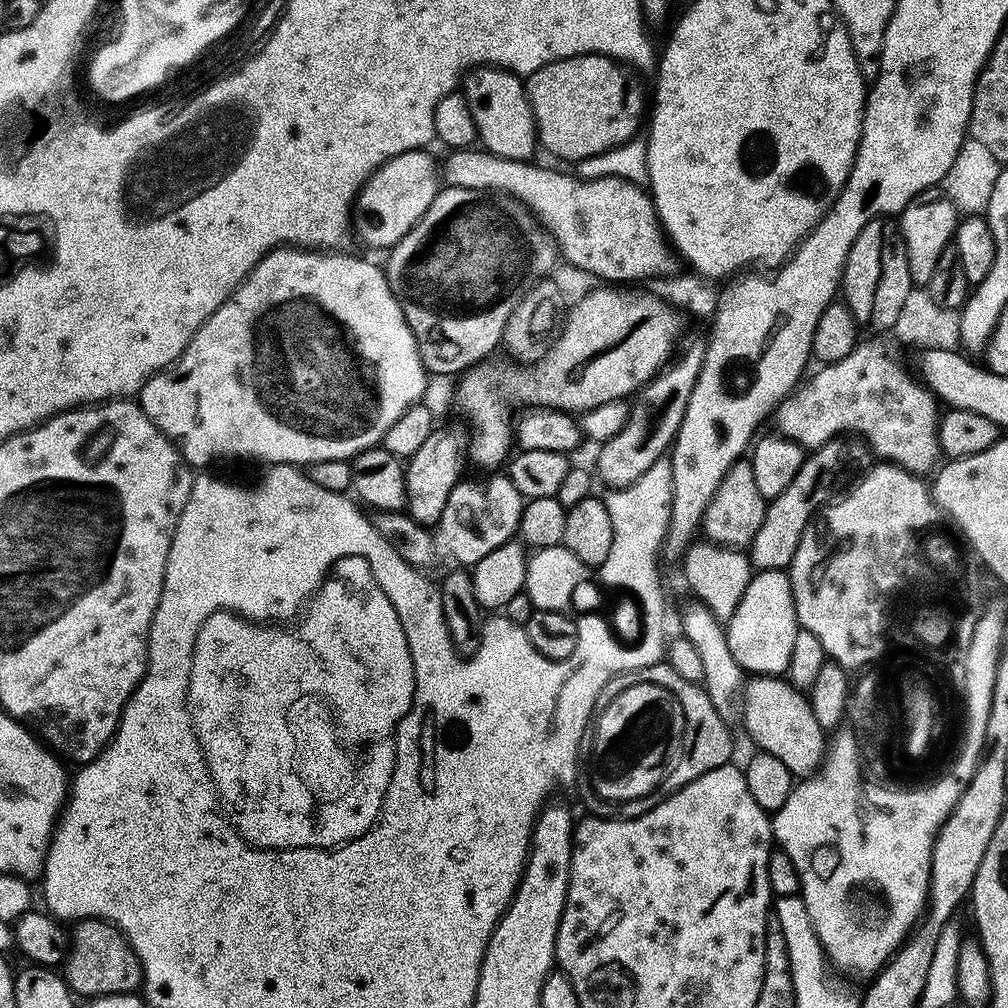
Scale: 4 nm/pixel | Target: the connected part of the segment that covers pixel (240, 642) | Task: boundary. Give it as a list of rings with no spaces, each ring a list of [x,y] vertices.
[[[347,556],[332,565],[324,583],[291,626],[273,626],[252,618],[243,620],[235,611],[225,610],[210,614],[210,618],[202,622],[198,638],[194,642],[194,654],[190,662],[188,712],[192,716],[192,725],[196,728],[196,737],[200,739],[200,749],[204,752],[219,803],[240,836],[254,848],[339,848],[341,844],[349,844],[351,840],[366,835],[380,818],[386,790],[390,786],[396,765],[396,730],[400,727],[402,718],[412,709],[415,697],[416,675],[406,642],[406,630],[402,630],[398,613],[394,611],[394,606],[390,606],[386,590],[378,586],[378,578],[374,578],[370,562],[366,562],[366,558]]]

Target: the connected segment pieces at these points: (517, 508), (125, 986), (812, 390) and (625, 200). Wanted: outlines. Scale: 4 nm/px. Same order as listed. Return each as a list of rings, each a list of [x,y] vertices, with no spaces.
[[[508,475],[489,476],[492,476],[489,480],[461,479],[454,490],[450,490],[450,498],[446,498],[446,510],[442,510],[438,525],[439,539],[442,544],[444,539],[449,554],[460,563],[457,565],[473,566],[517,535],[526,501]]]
[[[77,920],[62,965],[62,975],[77,997],[132,994],[144,983],[144,967],[124,933],[107,920]]]
[[[868,339],[872,340],[865,344],[857,343],[840,361],[817,367],[818,370],[812,377],[809,375],[789,396],[785,396],[774,409],[775,431],[805,450],[820,448],[826,442],[845,434],[855,434],[868,445],[873,457],[880,456],[876,458],[896,464],[913,474],[925,474],[928,471],[931,473],[937,467],[936,459],[941,459],[942,456],[938,438],[938,411],[936,412],[938,401],[927,384],[917,379],[913,373],[912,377],[888,353],[887,346],[880,341],[883,339]]]
[[[452,150],[447,154],[448,157],[442,160],[442,180],[447,187],[450,188],[476,188],[479,192],[494,192],[506,196],[513,196],[515,200],[519,200],[525,208],[529,209],[533,216],[540,221],[545,232],[556,241],[556,246],[559,255],[563,257],[567,263],[580,267],[582,270],[588,271],[590,274],[596,276],[604,282],[628,282],[624,280],[643,280],[647,281],[649,278],[655,277],[671,277],[677,271],[678,256],[670,247],[670,241],[664,235],[664,229],[660,227],[660,219],[656,217],[656,206],[652,202],[651,195],[641,185],[631,184],[628,180],[620,178],[598,178],[597,180],[582,180],[575,175],[569,174],[567,176],[564,172],[555,172],[552,168],[539,168],[538,165],[532,164],[528,160],[507,160],[493,152],[485,152],[483,150]]]

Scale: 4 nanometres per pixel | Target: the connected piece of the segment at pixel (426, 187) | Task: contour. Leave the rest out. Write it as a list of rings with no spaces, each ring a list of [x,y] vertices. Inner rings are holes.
[[[415,148],[406,154],[398,154],[390,158],[356,193],[354,232],[355,235],[357,232],[370,247],[391,249],[392,245],[398,243],[419,222],[422,214],[426,214],[430,202],[434,202],[436,193],[442,187],[442,180],[438,175],[438,160],[435,160],[430,153],[431,151]]]

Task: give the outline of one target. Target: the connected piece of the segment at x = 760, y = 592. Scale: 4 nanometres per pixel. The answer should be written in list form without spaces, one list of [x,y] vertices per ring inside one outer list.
[[[757,571],[742,594],[742,602],[726,621],[730,642],[730,654],[745,673],[757,676],[783,677],[790,666],[790,654],[794,654],[794,638],[801,631],[796,618],[794,594],[791,592],[789,573]]]

